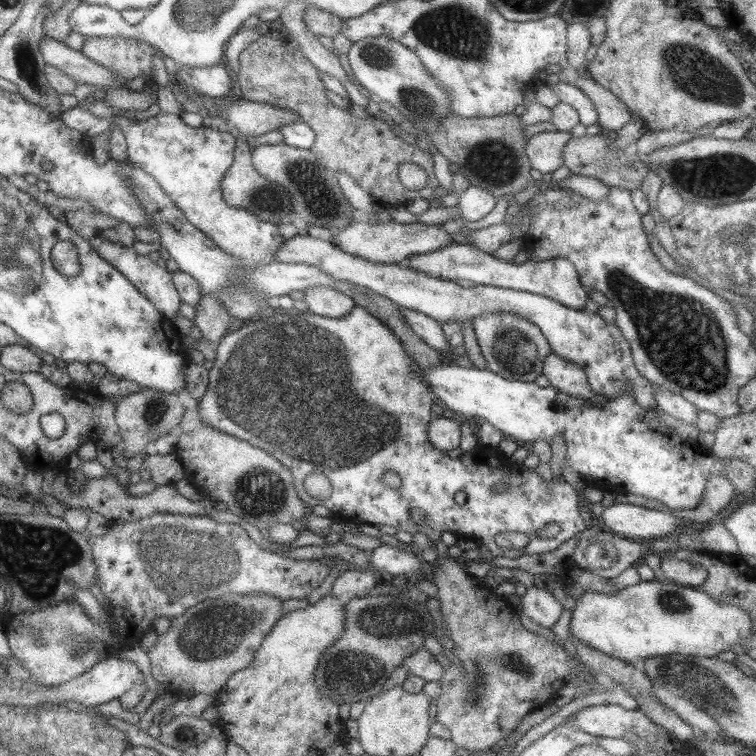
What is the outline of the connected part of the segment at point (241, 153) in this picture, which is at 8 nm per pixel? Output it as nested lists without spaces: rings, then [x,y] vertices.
[[[236,133],[234,144],[234,160],[225,170],[220,183],[221,197],[228,206],[247,210],[250,214],[257,216],[264,222],[279,223],[281,219],[288,219],[292,214],[291,198],[287,191],[283,190],[279,184],[270,182],[267,178],[260,176],[253,167],[251,158],[252,150],[245,140]]]

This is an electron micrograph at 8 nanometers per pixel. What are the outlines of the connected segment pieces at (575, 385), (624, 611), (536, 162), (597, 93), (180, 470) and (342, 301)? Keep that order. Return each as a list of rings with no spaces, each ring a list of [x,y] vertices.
[[[549,353],[543,358],[542,374],[549,381],[549,385],[557,391],[589,399],[593,403],[601,403],[606,400],[603,395],[591,392],[585,371],[581,370],[581,366],[565,361],[553,353]]]
[[[655,580],[639,581],[635,585],[617,590],[615,594],[583,592],[575,601],[569,623],[569,637],[573,636],[591,650],[636,666],[651,656],[681,654],[704,658],[717,657],[719,653],[729,651],[730,646],[741,645],[747,641],[751,634],[752,623],[747,611],[735,605],[717,603],[705,591],[701,592],[696,587]]]
[[[570,131],[539,132],[528,138],[525,146],[530,169],[541,174],[553,173],[562,167],[562,149],[571,138]]]
[[[570,74],[569,82],[593,101],[597,111],[597,123],[606,133],[619,130],[629,122],[630,112],[623,102],[609,90],[598,85],[591,77],[581,78]]]
[[[175,454],[146,455],[141,465],[157,485],[169,485],[185,478],[185,465]]]
[[[311,286],[303,292],[307,310],[319,316],[341,318],[349,313],[354,306],[354,300],[350,296],[333,288]]]

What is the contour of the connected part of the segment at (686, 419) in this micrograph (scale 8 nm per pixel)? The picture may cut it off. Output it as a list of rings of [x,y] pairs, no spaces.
[[[652,385],[653,397],[655,397],[655,407],[657,410],[663,410],[681,423],[692,425],[696,422],[699,409],[691,402],[685,400],[682,396],[669,390],[663,390],[659,386]]]

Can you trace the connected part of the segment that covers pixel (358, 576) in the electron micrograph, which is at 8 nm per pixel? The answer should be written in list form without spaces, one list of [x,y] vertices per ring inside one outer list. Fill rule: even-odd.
[[[349,567],[343,569],[343,573],[335,579],[329,595],[341,599],[363,597],[373,594],[375,584],[377,584],[377,580],[373,576],[372,569],[357,570]]]

